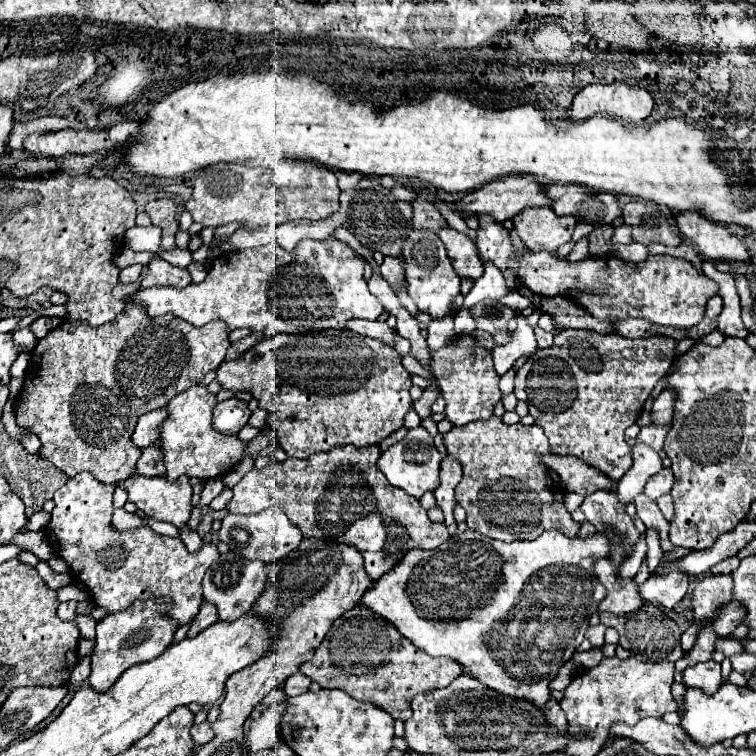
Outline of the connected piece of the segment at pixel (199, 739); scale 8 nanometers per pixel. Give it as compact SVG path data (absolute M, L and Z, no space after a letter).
M204 721L204 723L200 723L200 725L192 725L190 735L192 735L192 739L194 739L194 745L196 745L196 747L200 747L200 745L208 743L208 741L212 739L212 735L214 735L214 733L212 733L210 723L208 723L208 721Z

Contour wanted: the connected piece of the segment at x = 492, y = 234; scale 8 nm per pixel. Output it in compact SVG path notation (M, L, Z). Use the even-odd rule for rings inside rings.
M482 215L478 221L480 229L476 243L480 259L492 261L504 273L510 289L516 289L516 279L520 279L532 293L538 295L572 295L588 313L602 321L644 317L656 325L690 329L704 317L706 301L718 293L718 285L684 259L654 255L642 263L626 263L608 255L608 261L606 257L586 257L582 261L568 263L566 257L558 257L548 251L532 253L524 249L516 255L512 251L510 233L502 223L496 223L490 215ZM582 293L596 295L596 299L582 299Z

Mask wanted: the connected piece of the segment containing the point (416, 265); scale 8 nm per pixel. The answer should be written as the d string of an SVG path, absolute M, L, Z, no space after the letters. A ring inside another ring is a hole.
M412 231L404 243L404 261L406 261L408 295L414 299L416 307L436 321L452 317L454 315L452 301L460 295L460 277L454 273L440 237L432 231Z

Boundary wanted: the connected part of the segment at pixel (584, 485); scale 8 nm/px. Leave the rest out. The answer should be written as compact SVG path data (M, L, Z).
M546 453L538 457L548 469L552 469L560 477L562 487L566 491L588 495L588 493L594 493L596 489L612 489L612 481L604 473L592 469L582 459L576 459L574 455L560 457L556 453Z

